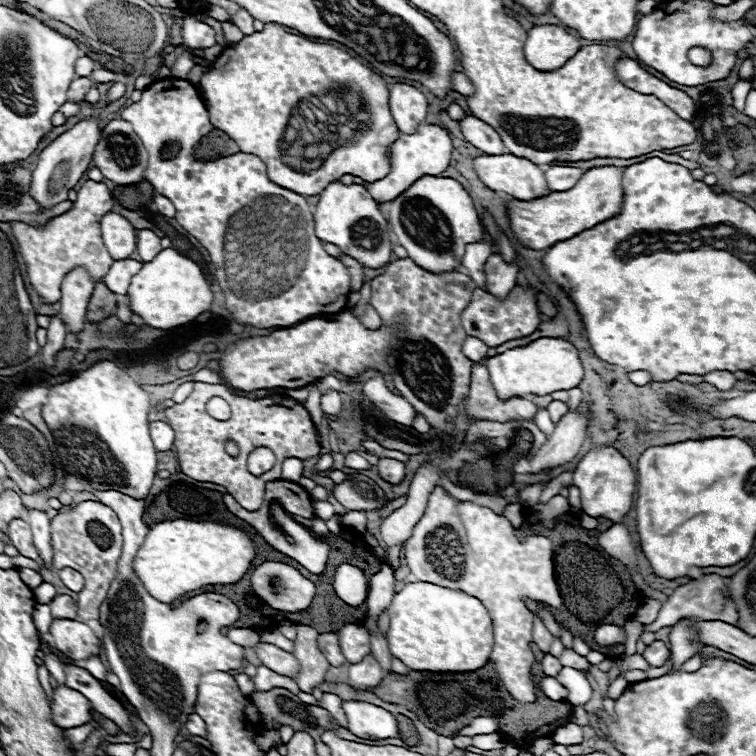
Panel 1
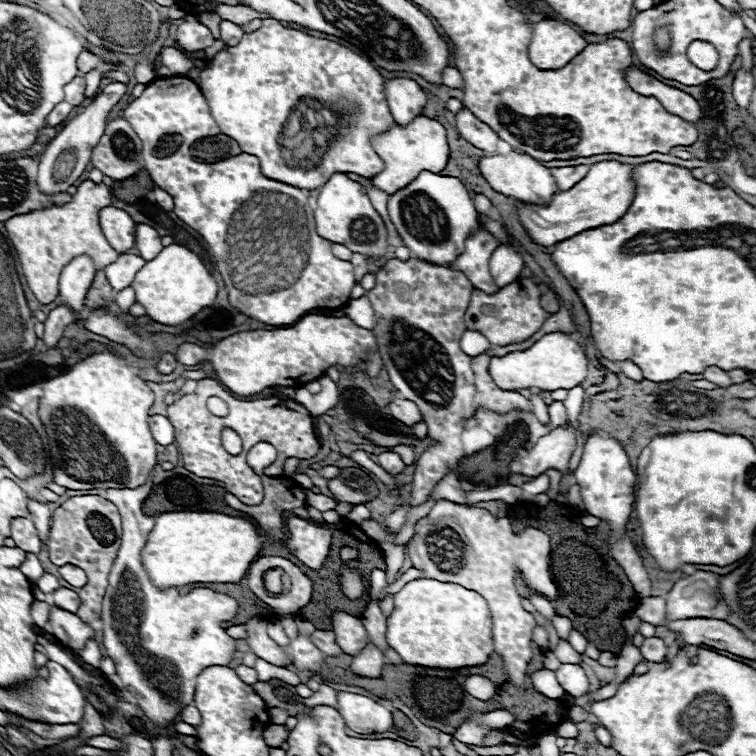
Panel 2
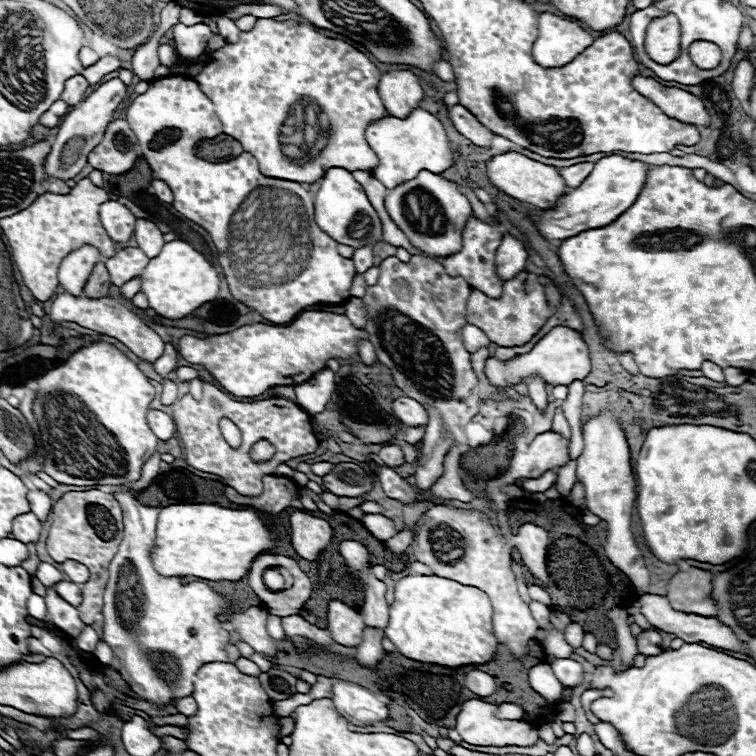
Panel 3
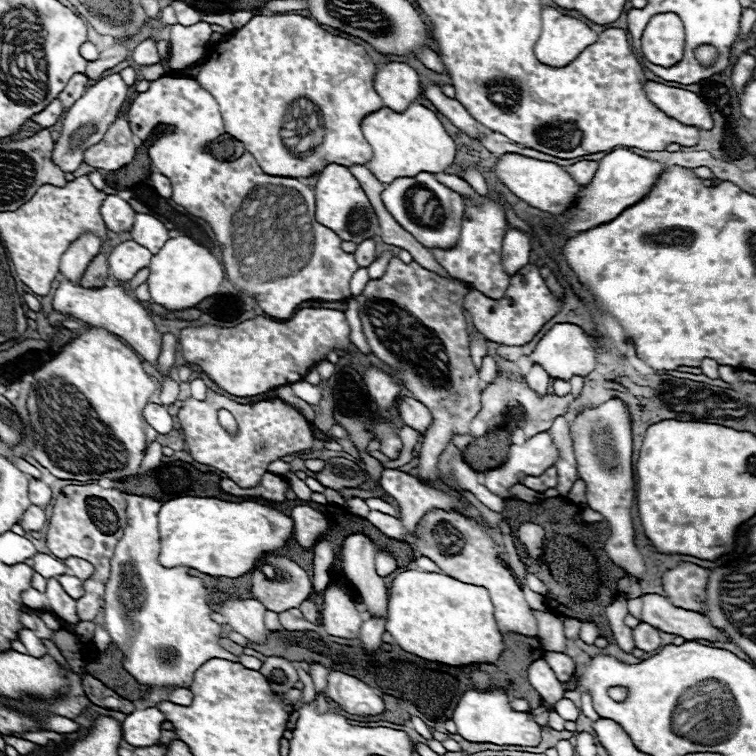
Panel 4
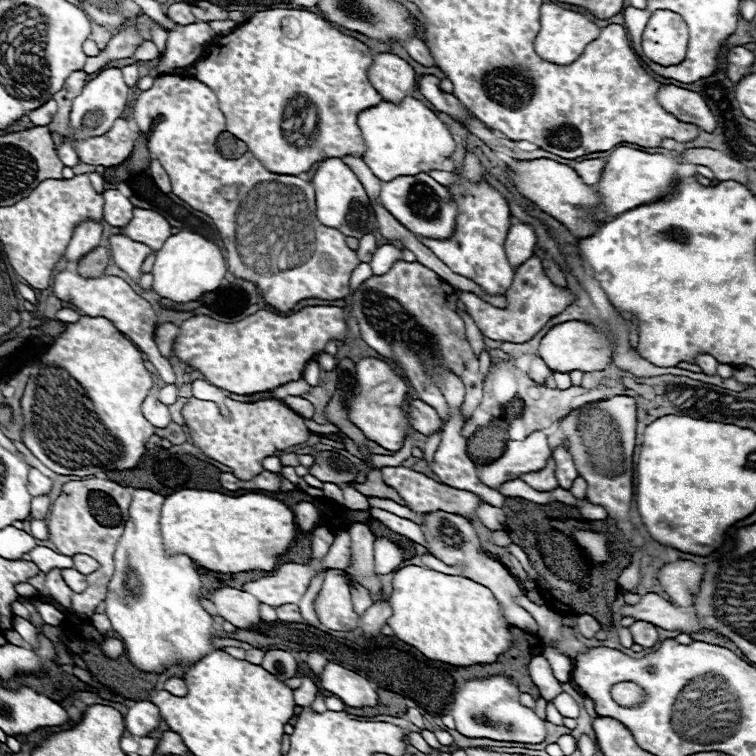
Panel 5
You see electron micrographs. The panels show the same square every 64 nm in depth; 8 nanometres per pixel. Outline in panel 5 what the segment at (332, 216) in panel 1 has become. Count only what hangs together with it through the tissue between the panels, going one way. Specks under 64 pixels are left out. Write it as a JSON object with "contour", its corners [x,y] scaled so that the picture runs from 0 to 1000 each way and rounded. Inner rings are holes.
{"contour":[[[452,209],[426,212],[415,228],[413,243],[418,251],[418,286],[426,296],[447,302],[455,312],[468,312],[468,315],[479,315],[481,310],[492,307],[500,299],[479,241]]]}

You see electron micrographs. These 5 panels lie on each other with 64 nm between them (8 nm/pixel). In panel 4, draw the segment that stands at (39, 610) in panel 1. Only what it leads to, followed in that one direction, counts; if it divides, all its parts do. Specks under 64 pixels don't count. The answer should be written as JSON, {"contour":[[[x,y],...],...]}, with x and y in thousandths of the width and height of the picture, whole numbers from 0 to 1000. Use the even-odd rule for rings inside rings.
{"contour":[[[37,778],[34,783],[29,783],[29,794],[32,794],[32,799],[37,802],[37,804],[42,804],[42,807],[58,807],[61,804],[61,799],[63,799],[63,794],[61,794],[61,788],[56,786],[56,783],[50,783],[50,780],[45,780],[45,778]]]}

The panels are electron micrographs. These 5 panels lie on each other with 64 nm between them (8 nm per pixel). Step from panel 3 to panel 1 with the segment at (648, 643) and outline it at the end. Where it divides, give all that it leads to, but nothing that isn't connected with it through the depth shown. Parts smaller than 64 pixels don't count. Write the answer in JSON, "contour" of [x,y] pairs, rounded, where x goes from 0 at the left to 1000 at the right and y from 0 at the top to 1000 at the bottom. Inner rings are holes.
{"contour":[[[865,847],[860,854],[854,854],[854,860],[852,860],[849,868],[857,873],[860,881],[868,881],[870,884],[870,881],[876,881],[881,876],[881,870],[886,868],[886,860],[881,857],[878,849]]]}

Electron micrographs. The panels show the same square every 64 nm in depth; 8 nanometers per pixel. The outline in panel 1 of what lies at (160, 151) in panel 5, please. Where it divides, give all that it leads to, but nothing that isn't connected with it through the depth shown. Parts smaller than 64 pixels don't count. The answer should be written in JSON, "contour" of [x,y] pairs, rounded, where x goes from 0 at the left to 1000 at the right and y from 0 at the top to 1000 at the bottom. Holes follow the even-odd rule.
{"contour":[[[238,103],[209,106],[188,122],[183,135],[164,143],[159,156],[172,161],[177,175],[183,175],[185,185],[190,188],[196,201],[190,235],[209,257],[225,262],[233,275],[235,296],[265,317],[265,323],[275,331],[286,357],[294,357],[299,407],[310,423],[341,434],[389,431],[405,421],[421,415],[444,415],[458,407],[463,389],[460,354],[450,344],[439,341],[429,331],[429,320],[415,312],[415,288],[399,257],[362,243],[352,233],[349,214],[336,204],[315,201],[286,214],[259,212],[257,193],[265,183],[283,172],[283,164],[278,161],[275,143],[254,108]]]}

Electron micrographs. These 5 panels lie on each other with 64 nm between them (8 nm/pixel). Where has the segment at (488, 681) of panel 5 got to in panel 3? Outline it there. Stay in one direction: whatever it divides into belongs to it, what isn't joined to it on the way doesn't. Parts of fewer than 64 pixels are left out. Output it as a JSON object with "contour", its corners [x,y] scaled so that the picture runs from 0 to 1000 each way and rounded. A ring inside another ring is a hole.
{"contour":[[[622,923],[611,931],[608,944],[603,947],[603,966],[608,976],[630,987],[706,987],[712,981],[712,963],[696,952],[661,952],[656,939],[661,931],[648,931],[640,923]]]}

